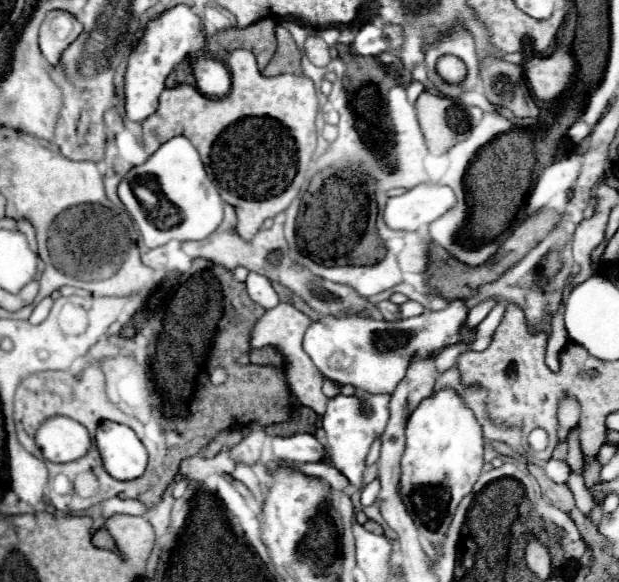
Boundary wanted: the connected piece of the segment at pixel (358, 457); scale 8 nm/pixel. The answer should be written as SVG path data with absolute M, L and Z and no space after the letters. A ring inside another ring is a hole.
M357 391L355 395L335 395L327 403L327 411L323 415L323 425L327 425L327 445L331 449L331 463L351 481L347 493L353 493L361 487L361 477L365 469L365 457L369 453L371 443L385 431L389 419L389 395L367 395L365 391ZM363 405L369 405L369 411L363 411Z

